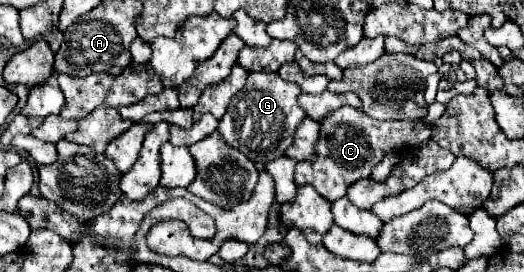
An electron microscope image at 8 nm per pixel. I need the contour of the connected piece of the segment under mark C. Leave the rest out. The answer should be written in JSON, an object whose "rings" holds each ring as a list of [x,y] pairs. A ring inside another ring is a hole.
{"rings":[[[340,107],[338,111],[328,115],[320,125],[320,139],[316,143],[316,161],[314,163],[300,161],[296,165],[294,181],[298,187],[312,185],[324,199],[334,203],[336,199],[346,195],[346,189],[352,183],[370,177],[372,167],[378,161],[382,161],[386,151],[392,151],[394,147],[410,149],[428,139],[430,139],[430,127],[426,121],[376,121],[354,107]]]}

